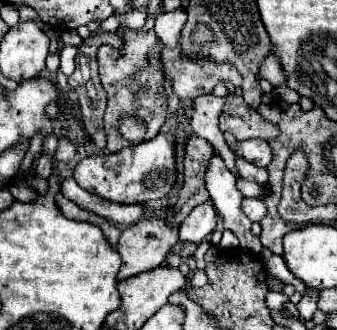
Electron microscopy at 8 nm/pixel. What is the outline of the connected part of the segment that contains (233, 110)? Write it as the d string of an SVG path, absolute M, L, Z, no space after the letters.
M237 93L225 95L225 105L219 115L219 129L223 133L235 135L235 139L239 141L247 141L253 137L273 139L275 135L279 135L279 129L261 119L261 115L255 109L247 107Z

